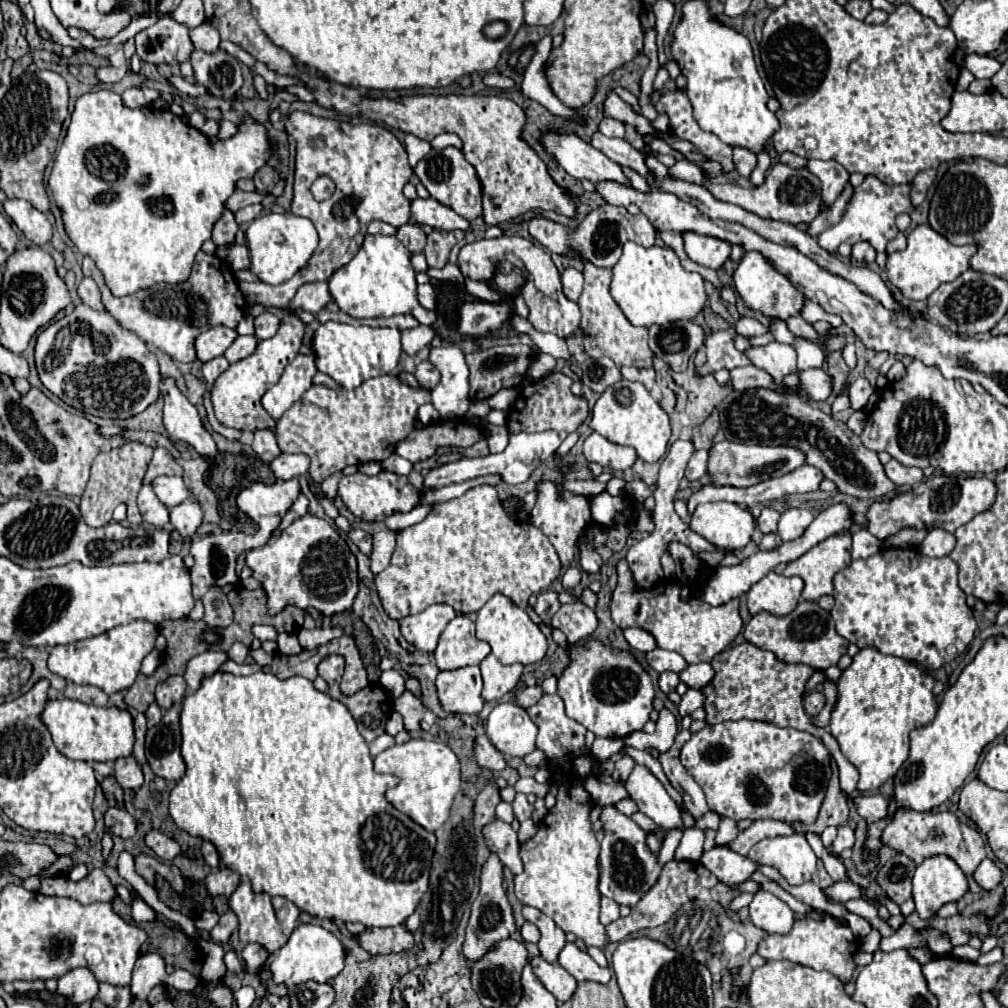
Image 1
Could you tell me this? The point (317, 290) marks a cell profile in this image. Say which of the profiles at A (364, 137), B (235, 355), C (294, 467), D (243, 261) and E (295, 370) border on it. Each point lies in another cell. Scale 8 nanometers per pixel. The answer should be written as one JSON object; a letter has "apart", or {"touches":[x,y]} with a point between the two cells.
{"A":{"touches":[303,284]},"B":"apart","C":"apart","D":"apart","E":"apart"}

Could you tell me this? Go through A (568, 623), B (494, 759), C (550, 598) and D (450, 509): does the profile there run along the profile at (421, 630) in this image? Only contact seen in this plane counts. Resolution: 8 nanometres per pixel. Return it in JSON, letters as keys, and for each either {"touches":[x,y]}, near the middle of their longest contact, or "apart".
{"A":"apart","B":"apart","C":"apart","D":{"touches":[429,606]}}

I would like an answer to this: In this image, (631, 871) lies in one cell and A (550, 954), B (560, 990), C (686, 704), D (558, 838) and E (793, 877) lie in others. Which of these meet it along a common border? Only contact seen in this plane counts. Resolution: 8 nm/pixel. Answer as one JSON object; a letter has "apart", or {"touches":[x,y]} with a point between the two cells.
{"A":"apart","B":"apart","C":"apart","D":{"touches":[598,887]},"E":"apart"}

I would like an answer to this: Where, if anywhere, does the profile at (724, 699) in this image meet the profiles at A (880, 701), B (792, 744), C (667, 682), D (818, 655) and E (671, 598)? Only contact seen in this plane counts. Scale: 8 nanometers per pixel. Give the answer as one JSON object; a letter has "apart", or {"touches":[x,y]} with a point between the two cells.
{"A":{"touches":[845,756]},"B":{"touches":[778,726]},"C":"apart","D":{"touches":[776,655]},"E":{"touches":[718,652]}}

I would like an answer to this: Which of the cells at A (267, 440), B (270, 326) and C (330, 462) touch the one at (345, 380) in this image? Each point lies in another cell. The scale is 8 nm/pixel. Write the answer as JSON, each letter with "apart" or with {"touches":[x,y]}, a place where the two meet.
{"A":"apart","B":"apart","C":{"touches":[366,380]}}

